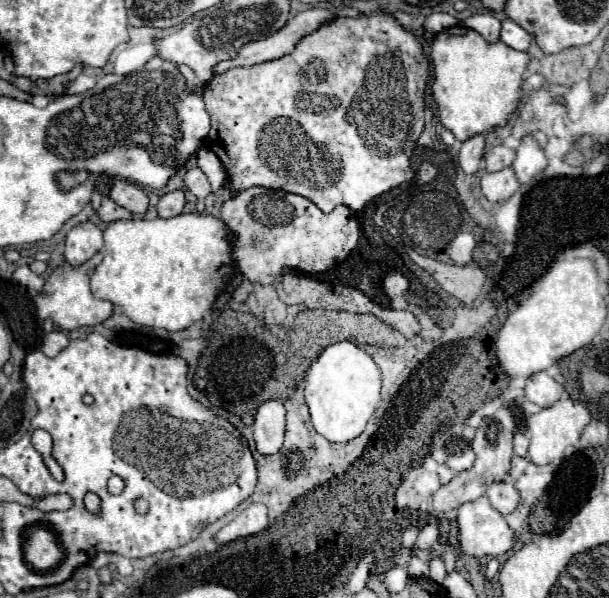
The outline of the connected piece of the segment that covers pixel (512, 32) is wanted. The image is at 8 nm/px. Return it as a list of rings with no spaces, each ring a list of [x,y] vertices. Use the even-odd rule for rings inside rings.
[[[504,19],[502,21],[502,33],[500,33],[500,41],[510,45],[516,51],[526,51],[530,47],[532,35],[526,33],[518,23],[514,23],[512,19]]]

